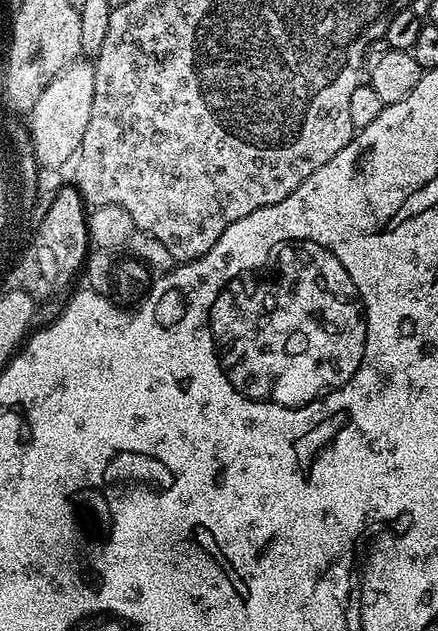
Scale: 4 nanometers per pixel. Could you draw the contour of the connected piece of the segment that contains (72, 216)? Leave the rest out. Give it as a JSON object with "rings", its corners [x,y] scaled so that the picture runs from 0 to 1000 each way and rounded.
{"rings":[[[153,296],[130,301],[128,312],[112,320],[110,331],[94,339],[82,365],[68,374],[82,387],[68,379],[62,382],[73,399],[64,399],[64,412],[46,418],[46,431],[37,431],[37,444],[55,450],[55,463],[68,466],[84,479],[132,468],[171,437],[178,437],[201,410],[205,382],[196,325],[176,298]]]}

